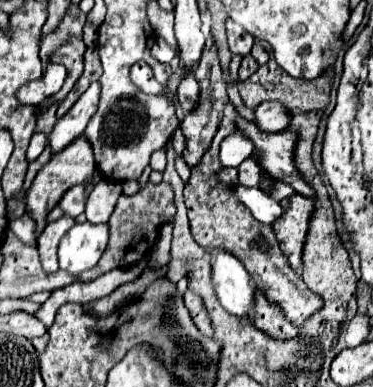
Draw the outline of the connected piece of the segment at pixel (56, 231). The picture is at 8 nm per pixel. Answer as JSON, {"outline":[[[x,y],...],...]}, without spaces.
{"outline":[[[65,214],[61,219],[49,223],[45,227],[45,231],[41,233],[41,237],[37,241],[37,249],[39,249],[41,265],[43,265],[45,271],[51,273],[51,271],[59,269],[59,263],[57,263],[57,245],[61,241],[61,237],[65,235],[65,231],[71,229],[71,225],[75,225],[75,219],[67,217],[67,214]]]}

